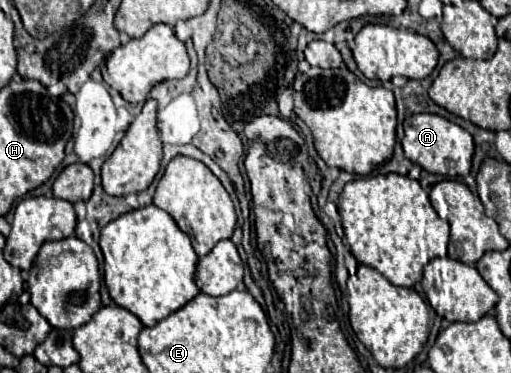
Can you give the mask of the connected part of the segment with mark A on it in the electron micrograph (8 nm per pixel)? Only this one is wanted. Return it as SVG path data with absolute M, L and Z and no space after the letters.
M412 114L404 120L404 154L412 162L420 164L424 170L432 174L444 176L466 176L470 172L474 142L472 136L460 128L458 124L436 116L436 114Z

